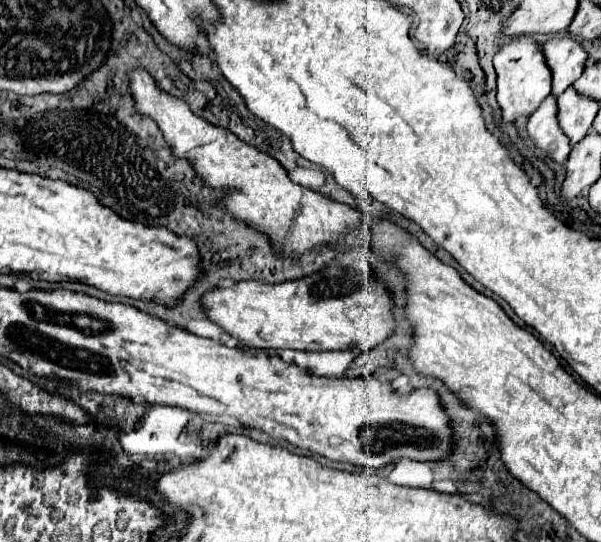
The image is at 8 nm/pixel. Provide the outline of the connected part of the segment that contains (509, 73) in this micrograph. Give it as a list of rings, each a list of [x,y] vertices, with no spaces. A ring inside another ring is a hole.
[[[517,37],[493,57],[497,71],[497,103],[505,123],[513,123],[521,115],[531,115],[551,93],[551,71],[543,59],[541,47],[531,37]]]

